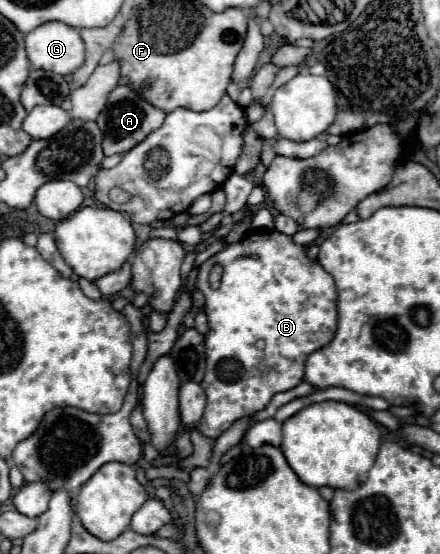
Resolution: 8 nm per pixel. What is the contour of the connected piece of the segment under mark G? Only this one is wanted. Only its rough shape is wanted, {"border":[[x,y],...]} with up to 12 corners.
{"border":[[78,29],[26,33],[32,69],[68,75],[84,61]]}

